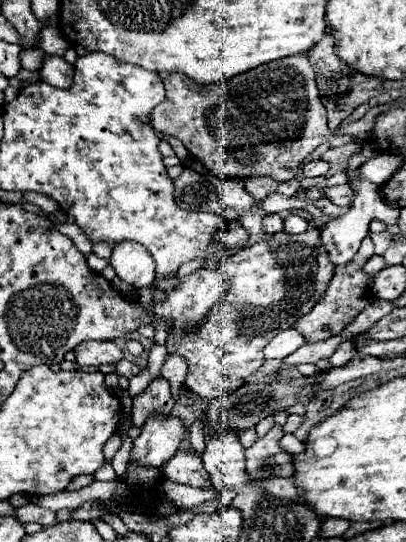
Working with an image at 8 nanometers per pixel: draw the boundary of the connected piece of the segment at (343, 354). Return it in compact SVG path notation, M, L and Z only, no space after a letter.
M345 339L337 351L329 357L329 367L337 367L337 365L345 365L351 359L351 351L349 351L349 339Z

